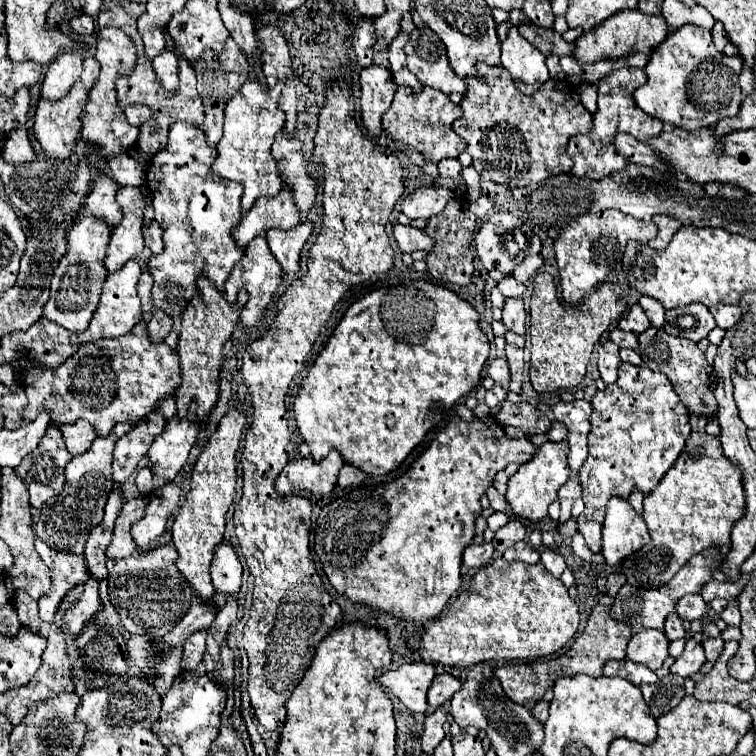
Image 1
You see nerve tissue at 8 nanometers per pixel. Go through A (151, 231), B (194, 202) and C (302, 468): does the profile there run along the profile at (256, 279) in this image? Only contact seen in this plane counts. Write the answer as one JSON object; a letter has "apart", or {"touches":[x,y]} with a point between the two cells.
{"A":"apart","B":{"touches":[231,270]},"C":"apart"}

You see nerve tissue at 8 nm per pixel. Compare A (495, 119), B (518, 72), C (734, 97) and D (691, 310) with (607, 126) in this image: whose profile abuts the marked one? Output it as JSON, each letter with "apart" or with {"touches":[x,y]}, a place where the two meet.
{"A":{"touches":[571,138]},"B":"apart","C":{"touches":[640,107]},"D":"apart"}

